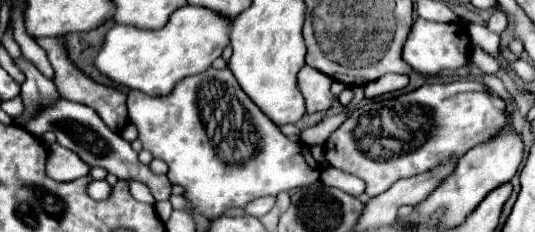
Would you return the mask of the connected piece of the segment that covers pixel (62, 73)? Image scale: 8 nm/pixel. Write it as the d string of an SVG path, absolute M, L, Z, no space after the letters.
M37 38L35 42L47 52L47 58L49 58L51 66L55 68L55 84L57 84L59 94L61 94L65 100L79 102L79 104L85 104L85 106L93 108L93 110L103 118L103 122L105 122L113 132L119 134L119 132L127 126L127 94L125 94L125 92L119 92L119 90L113 88L113 86L97 84L97 82L91 80L85 72L81 72L81 70L69 60L69 54L67 54L67 50L65 50L65 38Z

